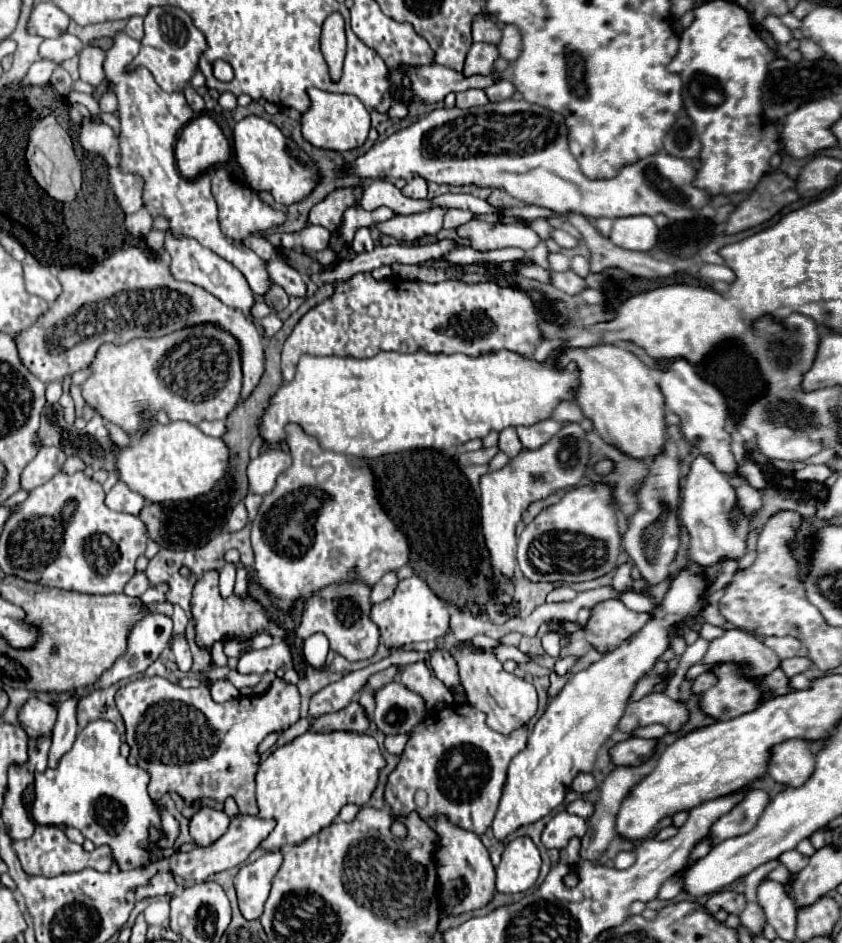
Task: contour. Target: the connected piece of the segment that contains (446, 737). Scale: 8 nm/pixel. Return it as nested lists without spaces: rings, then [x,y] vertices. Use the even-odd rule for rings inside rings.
[[[449,705],[439,713],[423,719],[411,735],[397,769],[389,775],[385,799],[395,815],[419,811],[433,825],[435,813],[447,813],[459,827],[485,833],[491,825],[511,759],[527,745],[527,727],[509,737],[487,727],[485,717],[473,705]],[[417,789],[427,793],[427,805],[417,807],[413,795]]]

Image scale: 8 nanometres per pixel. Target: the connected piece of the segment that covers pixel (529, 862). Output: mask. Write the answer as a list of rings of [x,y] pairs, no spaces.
[[[517,837],[505,845],[497,871],[497,891],[521,893],[527,891],[539,877],[541,855],[531,837]]]

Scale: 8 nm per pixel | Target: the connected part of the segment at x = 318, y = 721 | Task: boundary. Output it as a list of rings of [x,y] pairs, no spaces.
[[[355,701],[339,713],[327,713],[321,717],[311,719],[309,731],[313,733],[331,733],[331,731],[347,731],[347,733],[365,733],[369,727],[369,721],[363,713],[363,707]]]

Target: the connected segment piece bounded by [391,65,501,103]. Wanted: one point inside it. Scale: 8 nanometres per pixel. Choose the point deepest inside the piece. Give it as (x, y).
(430, 84)

